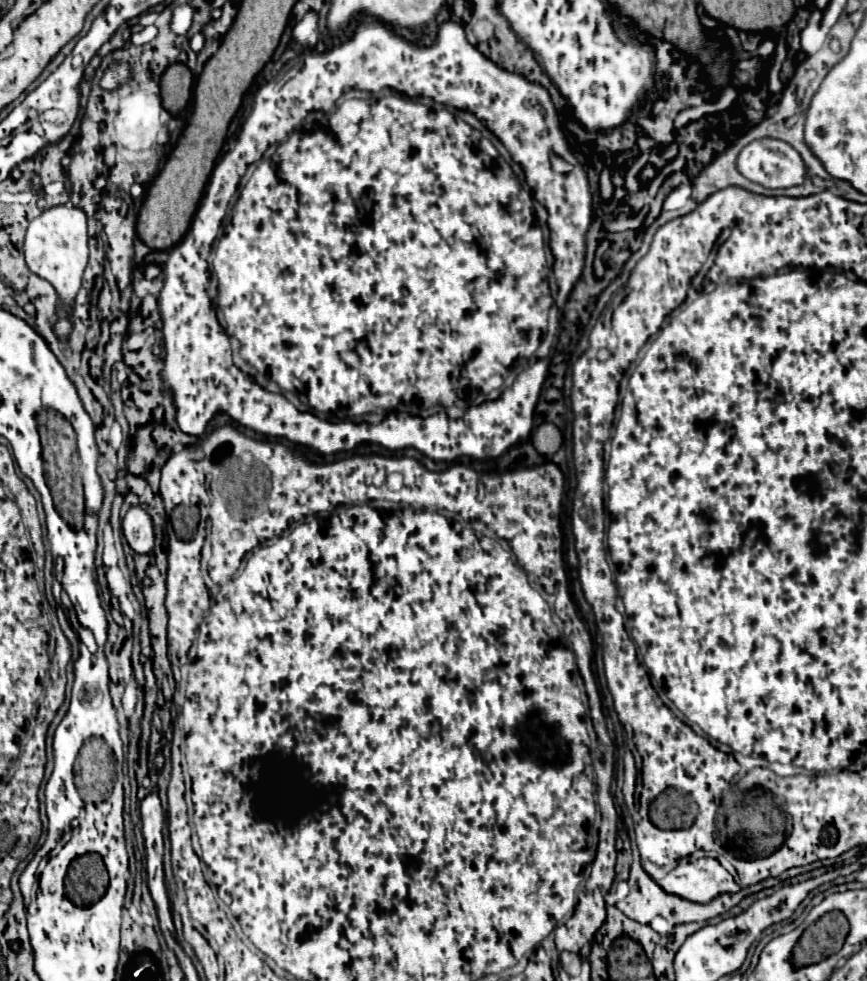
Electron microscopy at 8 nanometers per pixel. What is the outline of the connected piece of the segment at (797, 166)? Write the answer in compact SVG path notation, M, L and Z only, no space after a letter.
M773 138L755 140L749 146L745 146L737 158L737 168L745 178L749 178L765 188L791 188L791 186L801 184L807 176L807 166L805 166L801 154L787 142L773 140Z

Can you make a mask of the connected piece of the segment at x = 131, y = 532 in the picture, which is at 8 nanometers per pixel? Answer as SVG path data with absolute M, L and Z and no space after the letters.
M139 506L129 508L129 512L123 518L123 534L127 534L127 542L135 552L139 554L151 552L155 542L155 530L151 516L143 508Z

